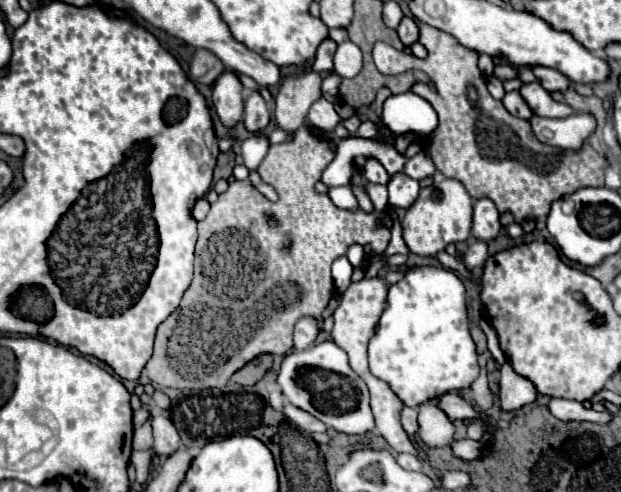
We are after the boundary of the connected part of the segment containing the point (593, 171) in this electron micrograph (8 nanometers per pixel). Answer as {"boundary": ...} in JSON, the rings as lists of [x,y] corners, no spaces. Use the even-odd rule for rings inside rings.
{"boundary":[[[424,23],[422,45],[428,49],[426,59],[401,53],[388,43],[376,43],[374,63],[384,75],[394,75],[396,67],[398,71],[420,69],[434,83],[436,91],[424,99],[436,109],[440,125],[426,143],[426,151],[444,177],[462,181],[474,199],[492,199],[500,213],[510,211],[518,223],[546,217],[550,203],[562,195],[582,187],[604,187],[604,161],[590,145],[584,145],[582,151],[562,151],[542,145],[534,137],[528,121],[510,115],[502,101],[496,101],[488,93],[486,79],[478,69],[476,51],[460,45],[452,35]]]}

